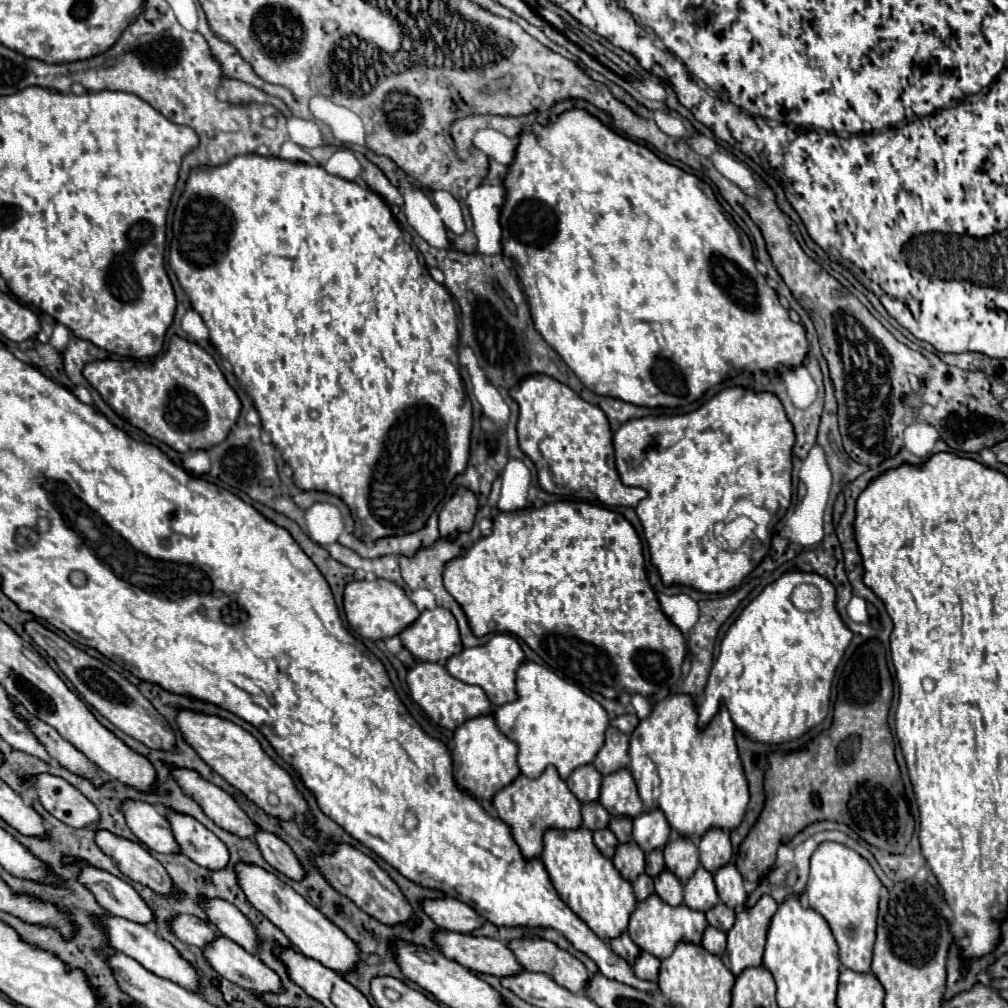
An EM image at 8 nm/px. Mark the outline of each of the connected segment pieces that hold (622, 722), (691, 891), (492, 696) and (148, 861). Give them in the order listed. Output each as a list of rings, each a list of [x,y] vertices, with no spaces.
[[[625,714],[625,716],[619,716],[613,720],[613,726],[619,728],[621,732],[625,732],[627,736],[631,736],[631,732],[635,730],[635,726],[639,724],[639,718],[633,716],[633,714]]]
[[[699,866],[693,878],[685,884],[685,902],[687,906],[695,906],[695,910],[703,910],[703,912],[711,910],[711,906],[719,902],[713,876],[703,866]]]
[[[495,634],[485,646],[475,646],[475,648],[465,648],[461,654],[455,654],[447,660],[447,670],[453,678],[465,682],[465,684],[475,684],[485,690],[493,706],[501,706],[507,702],[513,702],[517,698],[515,690],[515,672],[517,668],[525,662],[525,654],[519,646],[519,642],[511,634]]]
[[[97,830],[95,844],[129,880],[145,884],[159,894],[167,894],[173,888],[169,874],[141,844],[121,838],[109,830]]]

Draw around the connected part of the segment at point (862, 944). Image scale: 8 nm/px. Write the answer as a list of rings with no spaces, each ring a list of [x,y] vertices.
[[[823,842],[811,856],[811,874],[807,882],[809,906],[827,920],[841,950],[841,964],[853,972],[871,970],[881,888],[883,884],[875,876],[871,864],[845,844]]]

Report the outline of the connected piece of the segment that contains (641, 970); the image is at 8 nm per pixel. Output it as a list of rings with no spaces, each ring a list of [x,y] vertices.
[[[641,952],[641,956],[637,958],[637,962],[633,966],[633,972],[641,980],[655,982],[655,978],[659,976],[659,960],[647,952]]]

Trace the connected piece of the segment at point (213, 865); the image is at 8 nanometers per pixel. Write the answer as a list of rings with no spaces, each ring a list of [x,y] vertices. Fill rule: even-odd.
[[[169,808],[165,810],[165,818],[169,822],[171,834],[181,854],[189,856],[199,866],[211,870],[219,870],[229,862],[229,852],[225,844],[213,832],[209,832],[201,822]]]

